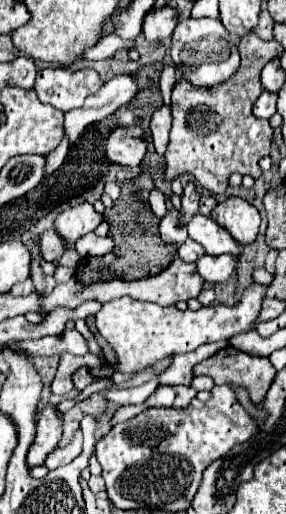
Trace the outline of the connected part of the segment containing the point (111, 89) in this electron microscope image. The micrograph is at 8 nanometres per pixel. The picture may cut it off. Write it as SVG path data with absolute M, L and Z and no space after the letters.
M121 74L105 82L99 92L89 96L77 110L65 114L65 134L73 144L87 124L101 122L115 114L121 106L129 104L137 96L137 80L131 74Z

